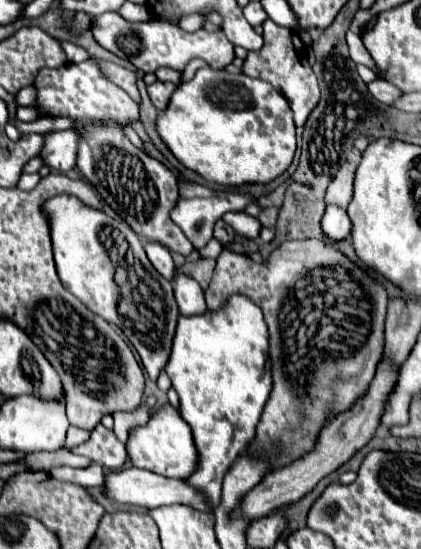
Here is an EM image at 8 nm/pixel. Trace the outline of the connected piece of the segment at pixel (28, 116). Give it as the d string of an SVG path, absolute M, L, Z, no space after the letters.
M17 106L17 118L23 122L33 122L41 118L41 112L37 106Z

